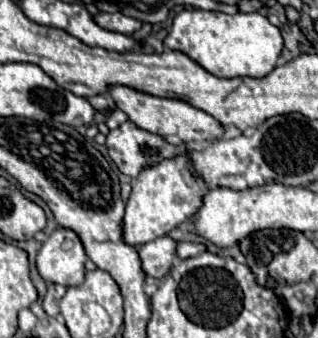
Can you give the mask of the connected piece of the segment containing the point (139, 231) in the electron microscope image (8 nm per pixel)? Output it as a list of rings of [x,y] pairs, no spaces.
[[[177,154],[175,158],[161,160],[159,164],[141,170],[133,184],[123,218],[123,240],[127,244],[141,246],[159,236],[167,236],[173,228],[189,220],[201,208],[207,184],[201,176],[193,174],[191,166],[189,154]]]

